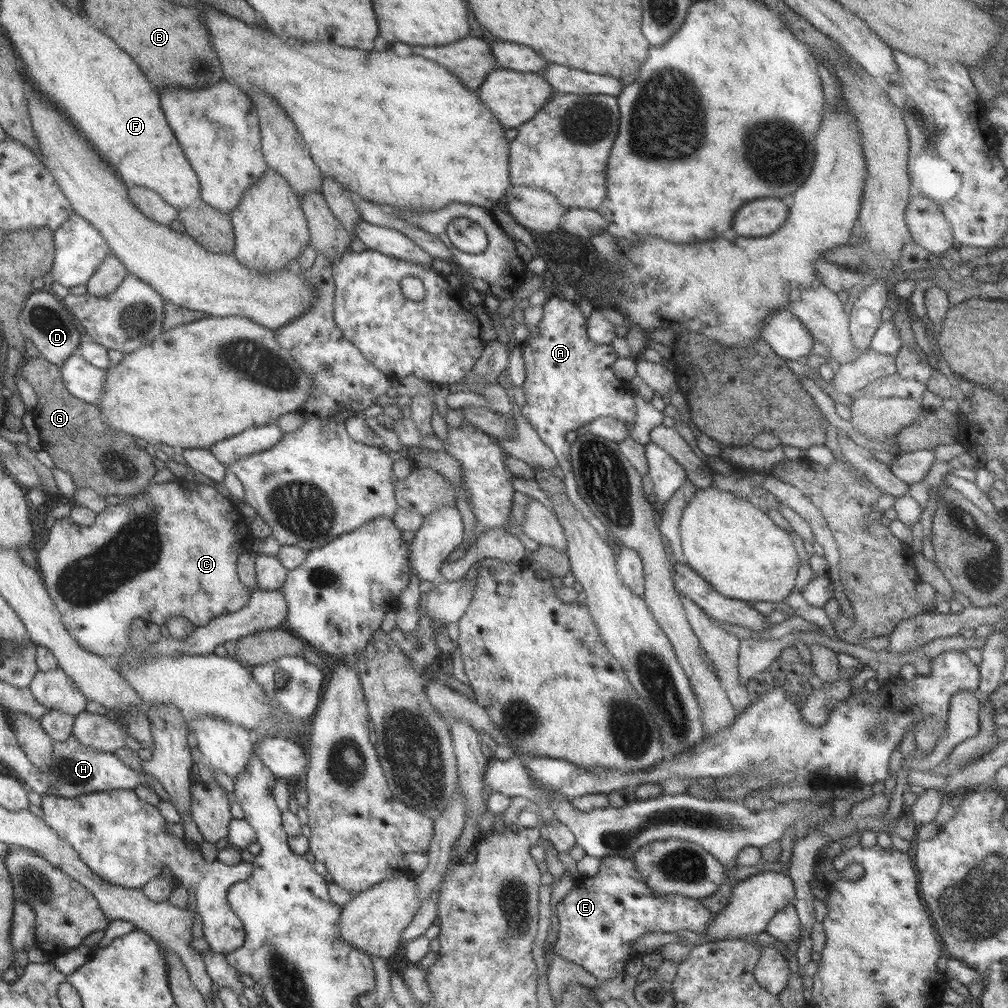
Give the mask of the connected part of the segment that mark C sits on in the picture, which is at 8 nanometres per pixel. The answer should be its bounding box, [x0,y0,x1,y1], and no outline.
[35,479,256,657]

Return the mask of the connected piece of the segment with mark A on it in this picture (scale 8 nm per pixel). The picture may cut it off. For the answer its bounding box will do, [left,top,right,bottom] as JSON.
[514,296,636,508]

